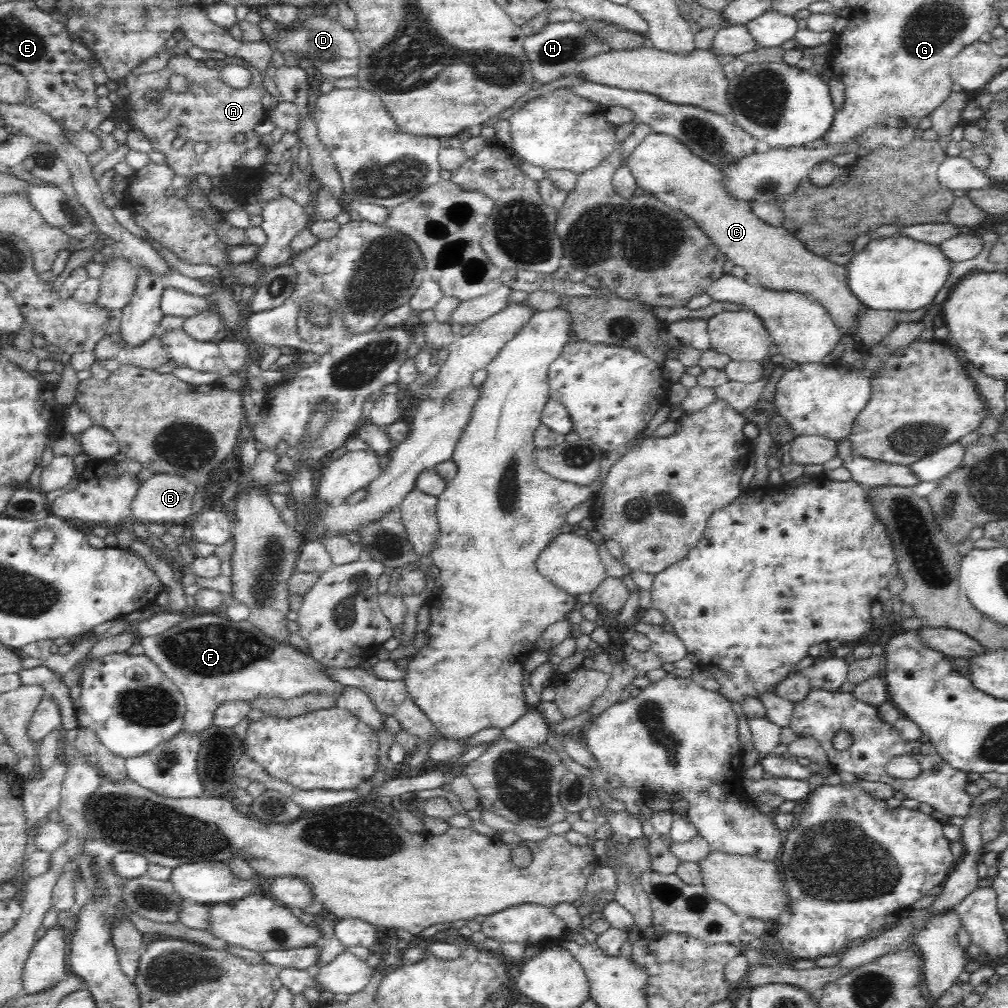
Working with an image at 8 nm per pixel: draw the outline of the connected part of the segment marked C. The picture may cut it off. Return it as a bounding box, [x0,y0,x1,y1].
[627,133,868,337]

